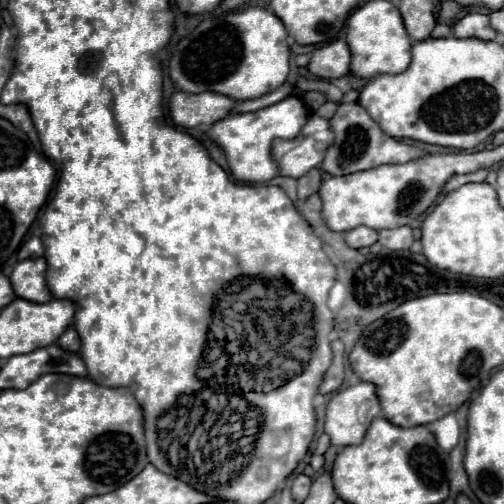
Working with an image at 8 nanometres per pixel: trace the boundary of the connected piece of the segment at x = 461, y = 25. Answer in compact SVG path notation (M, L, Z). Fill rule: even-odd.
M470 12L462 20L454 24L454 36L456 38L480 38L480 40L494 40L496 32L492 30L488 16Z

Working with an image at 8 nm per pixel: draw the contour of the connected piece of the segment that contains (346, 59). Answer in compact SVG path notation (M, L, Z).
M344 40L330 42L312 52L310 74L316 78L342 78L350 72L350 48Z

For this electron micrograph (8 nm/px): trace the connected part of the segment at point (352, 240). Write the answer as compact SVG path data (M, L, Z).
M358 226L358 228L346 232L346 244L352 248L372 246L376 240L378 240L378 232L368 228L368 226Z

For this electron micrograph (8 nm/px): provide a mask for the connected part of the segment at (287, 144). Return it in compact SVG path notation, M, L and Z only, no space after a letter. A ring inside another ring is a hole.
M312 114L300 136L292 140L274 140L272 156L280 164L280 174L300 178L322 164L328 146L334 142L330 122Z

